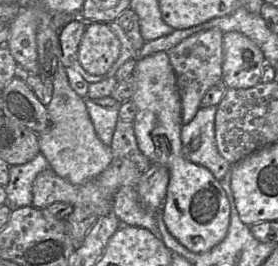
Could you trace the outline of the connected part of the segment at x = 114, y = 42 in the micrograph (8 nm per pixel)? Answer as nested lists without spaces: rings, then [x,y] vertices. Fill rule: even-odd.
[[[88,22],[78,47],[78,60],[90,75],[105,74],[119,55],[119,40],[108,23]]]

